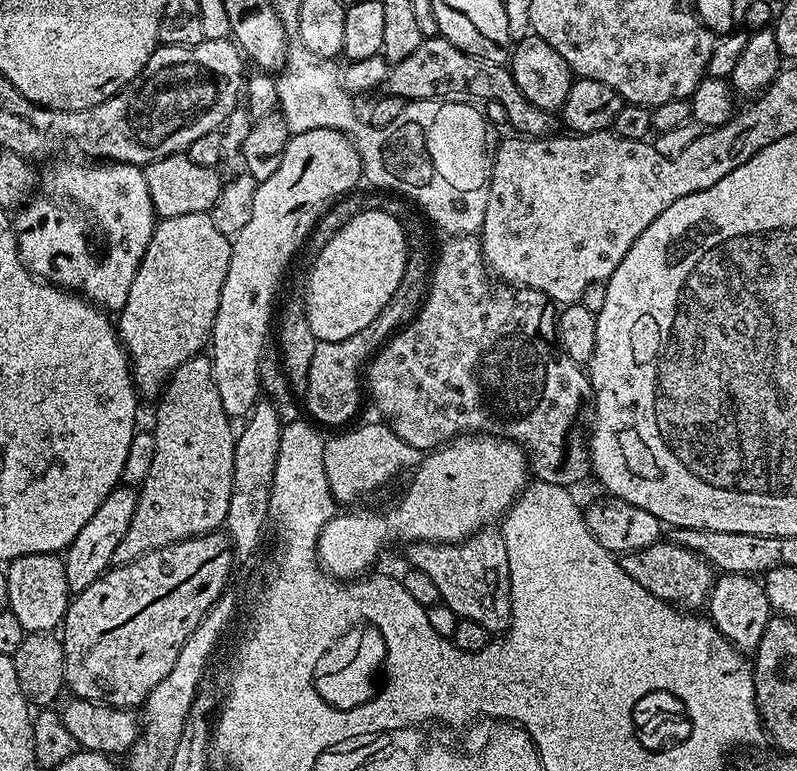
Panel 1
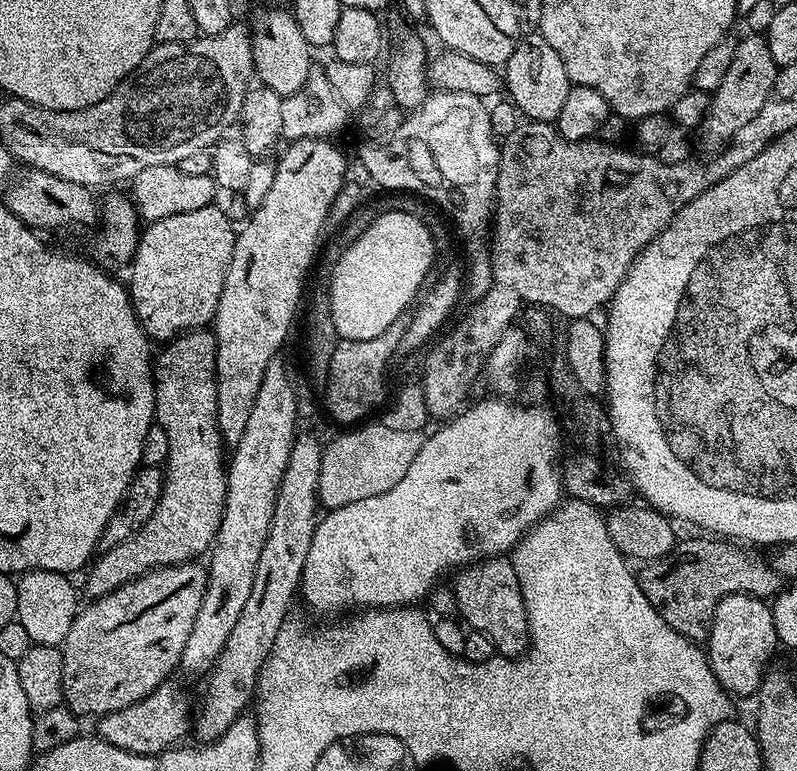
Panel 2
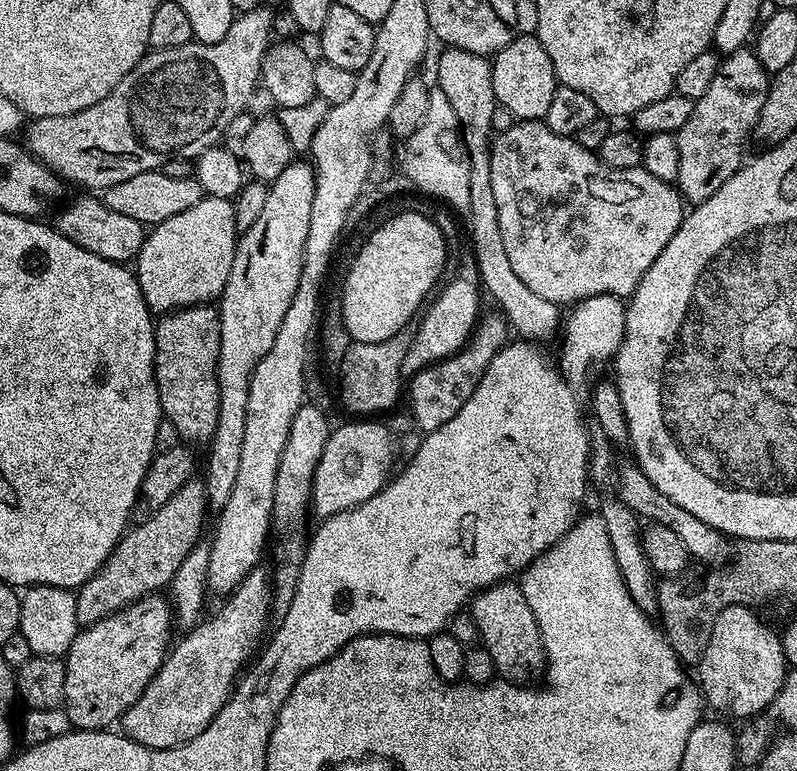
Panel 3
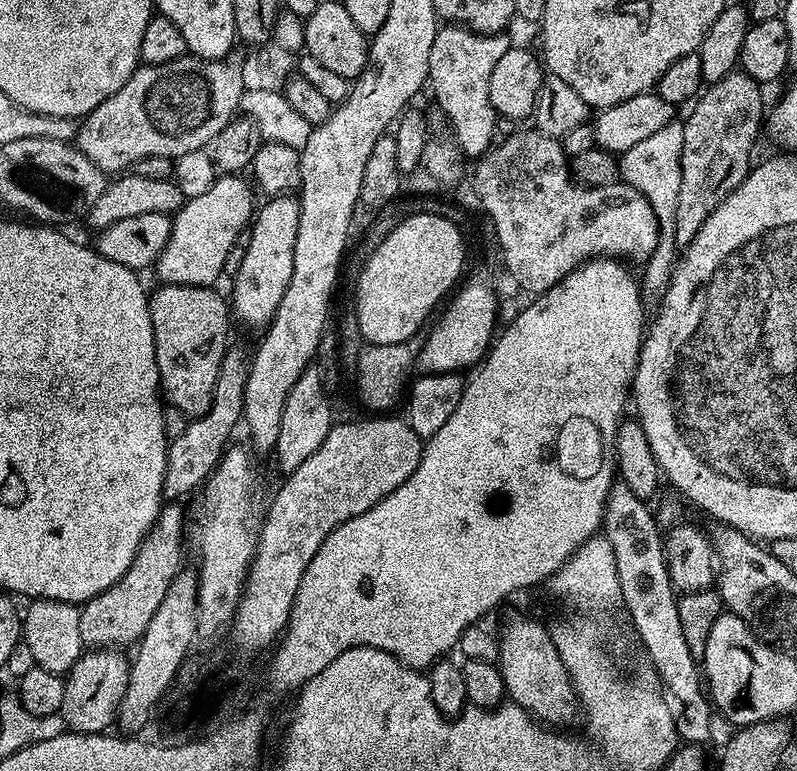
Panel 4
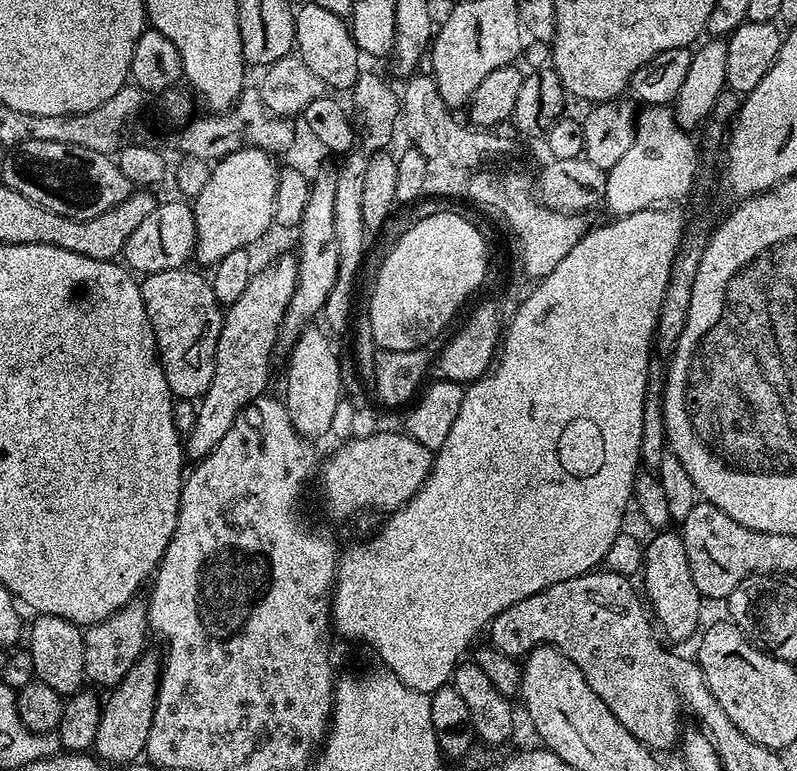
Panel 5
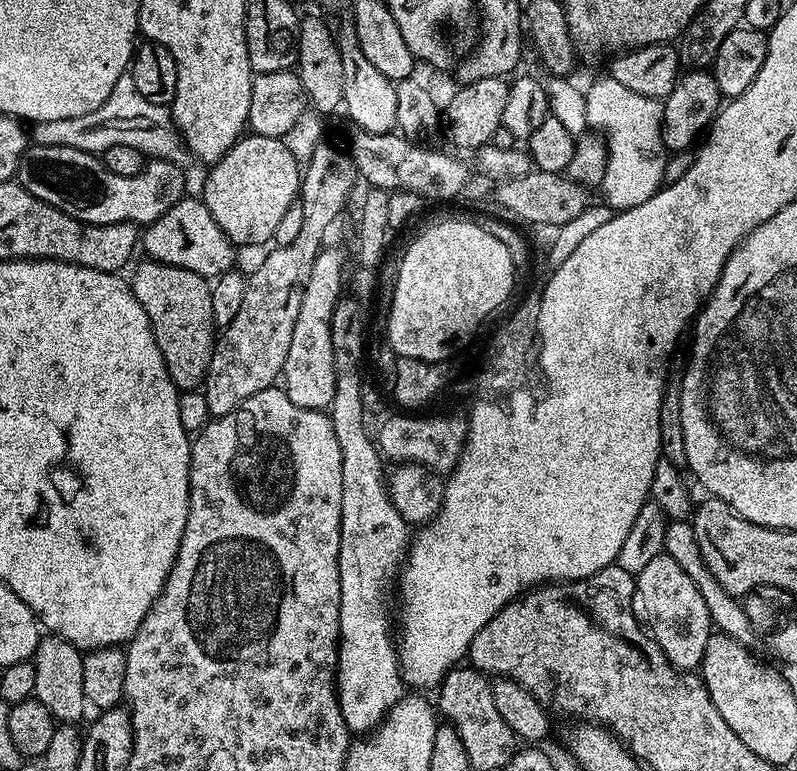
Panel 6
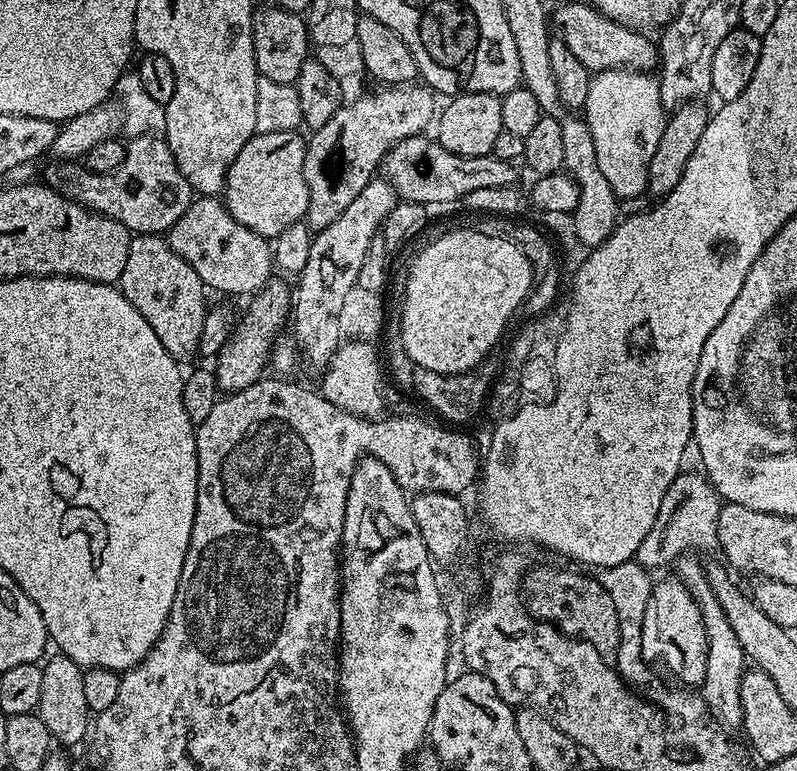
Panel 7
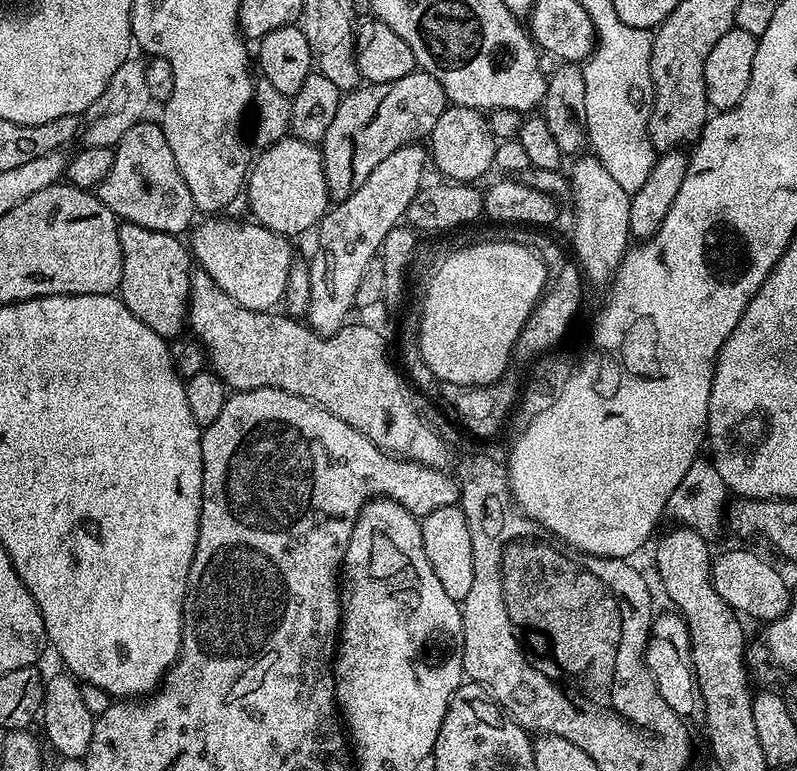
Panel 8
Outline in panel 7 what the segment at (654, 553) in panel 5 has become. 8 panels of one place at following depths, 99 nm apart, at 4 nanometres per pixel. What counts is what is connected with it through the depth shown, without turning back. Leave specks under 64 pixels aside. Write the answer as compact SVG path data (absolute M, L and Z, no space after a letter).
M676 576L657 581L647 600L642 624L642 652L645 659L660 660L681 681L696 688L703 685L706 674L706 632L702 614L689 590Z

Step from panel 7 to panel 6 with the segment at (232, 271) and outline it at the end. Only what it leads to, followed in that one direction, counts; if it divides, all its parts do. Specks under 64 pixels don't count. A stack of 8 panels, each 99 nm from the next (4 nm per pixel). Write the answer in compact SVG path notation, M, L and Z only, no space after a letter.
M185 195L184 199L170 206L162 218L147 225L142 232L142 252L150 260L170 266L185 268L205 278L215 278L221 272L233 271L237 249L224 231L214 222L214 214L205 206L203 199Z

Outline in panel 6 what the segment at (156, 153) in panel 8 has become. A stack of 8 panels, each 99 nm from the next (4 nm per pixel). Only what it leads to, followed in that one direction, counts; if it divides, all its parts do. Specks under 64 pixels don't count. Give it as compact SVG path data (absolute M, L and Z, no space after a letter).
M32 144L24 149L20 165L16 167L15 179L23 188L30 190L34 198L50 202L50 206L70 214L70 218L78 218L87 224L126 222L147 226L162 218L170 206L184 199L186 189L180 172L183 171L169 160L152 158L138 174L110 174L99 155L74 150L74 146Z

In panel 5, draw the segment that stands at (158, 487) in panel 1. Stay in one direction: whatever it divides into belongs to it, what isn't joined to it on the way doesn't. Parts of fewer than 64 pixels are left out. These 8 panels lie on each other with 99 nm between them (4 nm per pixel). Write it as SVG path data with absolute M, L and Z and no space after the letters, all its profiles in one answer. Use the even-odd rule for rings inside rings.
M185 266L150 272L139 285L168 388L175 399L196 402L204 397L214 378L218 334L222 334L225 309L214 298L211 279L190 269ZM133 599L131 604L122 606L114 614L110 614L102 622L97 624L89 624L83 629L84 633L84 679L89 685L95 686L97 689L111 690L116 687L118 682L122 682L122 678L126 678L126 670L130 670L130 666L134 666L134 662L140 659L146 651L144 638L150 634L148 627L148 605L143 599Z

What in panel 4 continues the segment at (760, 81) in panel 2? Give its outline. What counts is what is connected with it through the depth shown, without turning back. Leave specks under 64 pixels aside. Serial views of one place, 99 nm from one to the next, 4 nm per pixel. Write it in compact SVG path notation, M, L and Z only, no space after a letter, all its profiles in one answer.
M733 70L730 74L726 74L726 78L722 78L718 82L707 85L699 93L698 99L691 105L692 113L689 114L688 120L683 121L684 129L682 130L682 188L678 190L678 206L676 207L676 247L683 250L687 248L690 242L694 242L694 234L698 234L698 230L702 230L702 222L706 222L706 218L710 218L710 214L723 202L731 192L748 177L752 160L752 147L756 144L756 135L761 135L762 121L766 116L766 104L764 108L764 96L761 85L756 80L750 78L743 70Z

